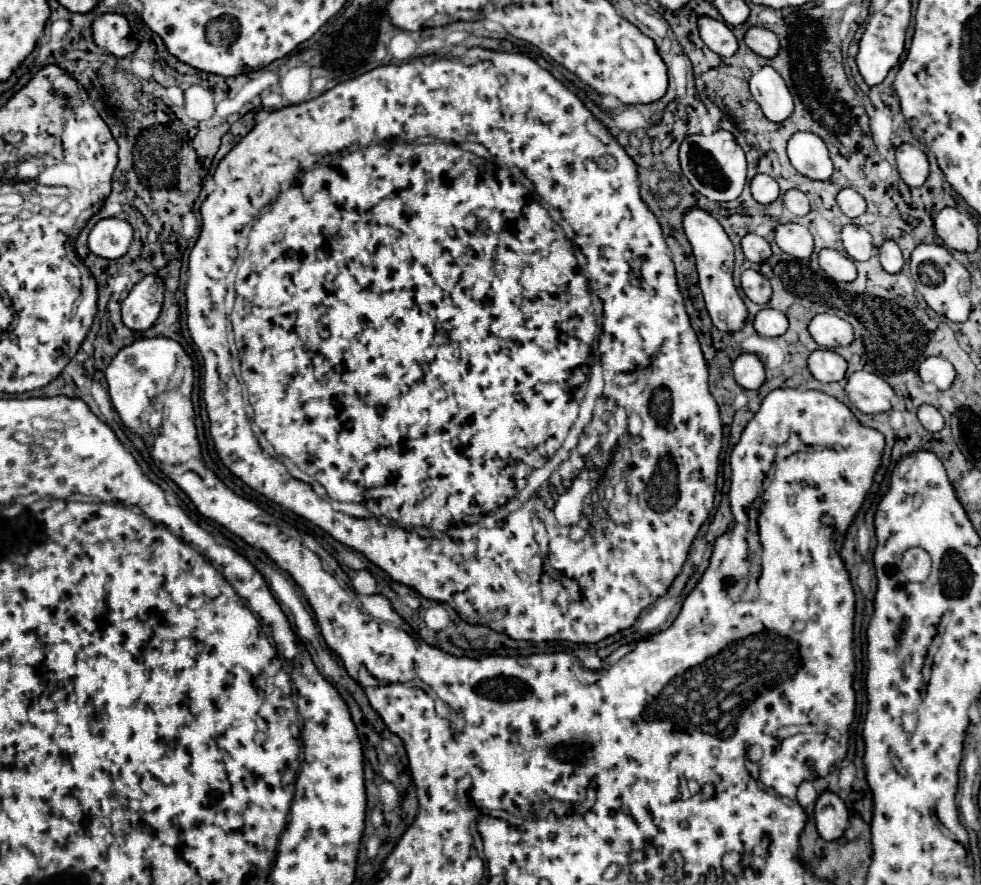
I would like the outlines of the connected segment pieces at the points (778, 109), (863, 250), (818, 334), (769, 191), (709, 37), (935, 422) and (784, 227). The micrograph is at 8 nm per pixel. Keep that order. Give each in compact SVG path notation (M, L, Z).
M765 66L751 76L749 84L753 98L761 106L767 120L783 122L793 114L793 96L777 70Z
M847 224L841 232L841 240L853 260L869 260L873 256L873 238L865 228Z
M835 314L815 316L809 324L809 332L813 340L823 348L849 346L853 342L853 326Z
M757 174L751 182L751 194L759 204L771 204L779 198L779 184L765 174Z
M701 16L699 34L703 42L719 56L733 56L737 52L737 38L725 22L713 20L709 16Z
M923 404L919 408L919 414L917 416L919 416L919 422L923 424L923 428L927 432L939 432L943 428L943 424L945 424L941 412L935 406L929 406L929 404Z
M781 224L775 230L775 240L783 252L793 258L809 258L813 252L813 236L801 224Z

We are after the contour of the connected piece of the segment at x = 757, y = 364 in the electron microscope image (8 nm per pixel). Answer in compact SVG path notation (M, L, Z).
M741 354L733 362L733 376L745 390L757 390L765 382L765 366L755 354Z

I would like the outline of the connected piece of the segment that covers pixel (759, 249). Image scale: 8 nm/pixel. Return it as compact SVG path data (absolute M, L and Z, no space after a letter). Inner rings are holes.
M747 234L747 236L743 238L741 246L743 246L745 258L747 258L749 262L761 264L761 262L765 262L765 260L771 256L771 246L769 246L769 242L767 242L765 238L757 236L757 234Z

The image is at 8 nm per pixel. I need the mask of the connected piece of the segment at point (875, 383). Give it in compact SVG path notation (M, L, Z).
M855 372L847 382L849 400L865 414L887 412L891 408L893 388L879 376L871 372Z

